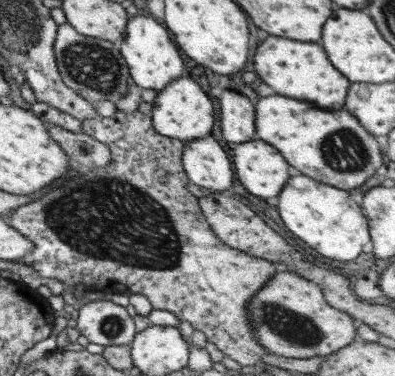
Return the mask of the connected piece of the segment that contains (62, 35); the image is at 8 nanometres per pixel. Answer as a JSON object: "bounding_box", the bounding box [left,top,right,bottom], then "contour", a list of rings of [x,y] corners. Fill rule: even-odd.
{"bounding_box":[53,22,131,107],"contour":[[[64,22],[57,26],[53,54],[62,83],[94,107],[98,101],[111,101],[114,104],[127,94],[131,79],[128,66],[112,42],[80,35],[68,22]]]}

